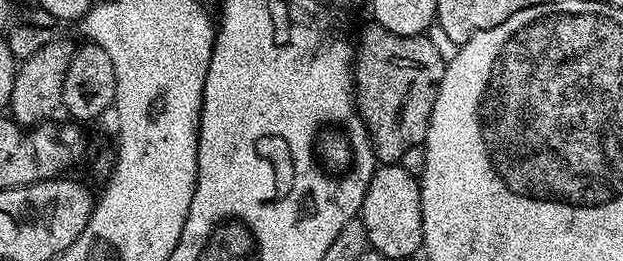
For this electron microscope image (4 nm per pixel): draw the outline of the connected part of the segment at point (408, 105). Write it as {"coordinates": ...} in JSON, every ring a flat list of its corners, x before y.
{"coordinates":[[368,25,355,50,355,104,375,146,376,158,383,163,399,163,405,148,403,121,411,121,412,131,419,136,416,138,427,136,427,120,437,99,445,62,430,36,393,35,385,27]]}

